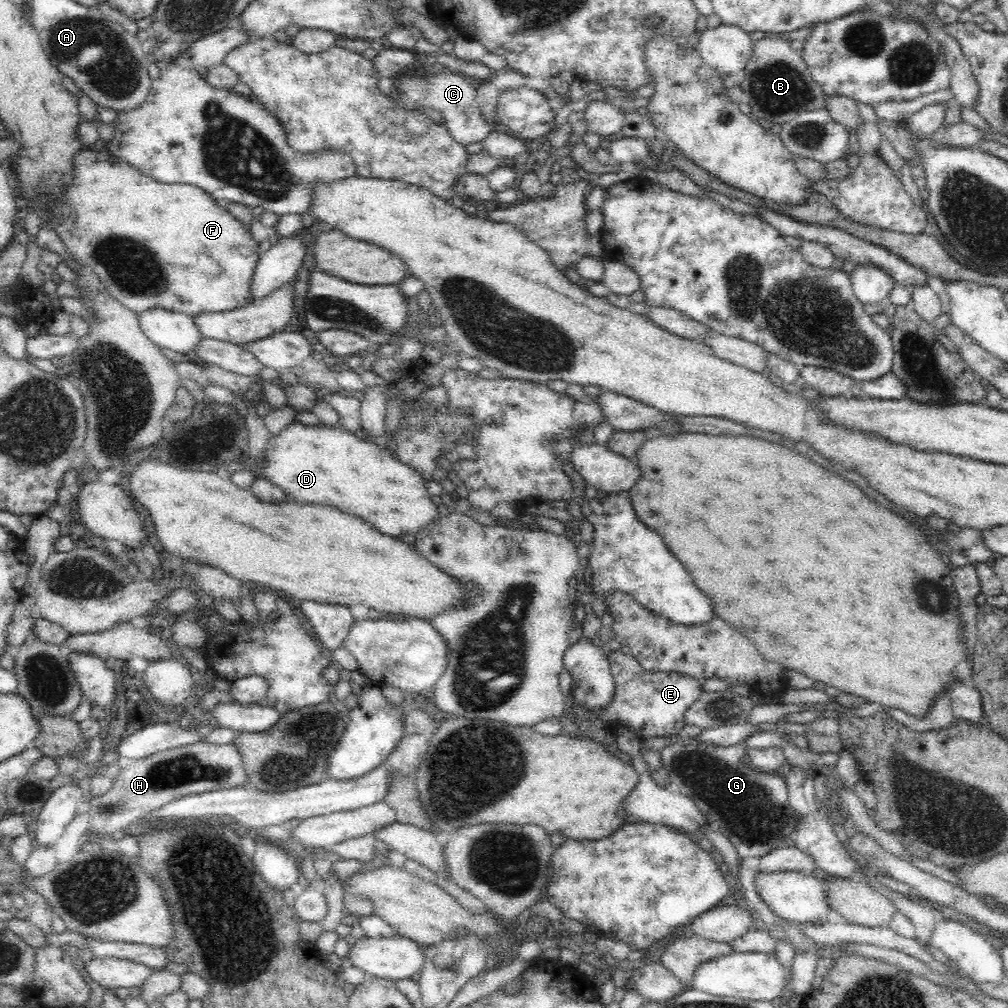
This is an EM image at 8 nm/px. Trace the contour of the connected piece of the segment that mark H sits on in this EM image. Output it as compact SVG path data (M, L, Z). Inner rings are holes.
M197 741L180 748L154 753L140 760L132 760L124 770L113 773L113 785L106 794L88 799L80 808L89 818L82 842L95 840L99 834L106 838L113 833L121 835L128 824L136 823L148 812L157 810L176 798L204 791L240 787L246 780L242 757L232 743L216 745Z

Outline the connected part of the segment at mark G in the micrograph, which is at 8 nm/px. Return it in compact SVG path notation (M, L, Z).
M696 738L692 739L680 739L679 741L674 741L672 744L664 747L661 750L661 770L667 778L669 778L668 785L665 787L670 792L677 792L682 796L687 796L691 798L695 805L698 807L698 810L701 810L703 814L708 814L708 816L712 816L714 820L716 820L715 829L720 831L728 840L730 840L731 844L735 846L737 850L737 854L739 858L760 858L760 856L766 855L766 852L770 852L772 849L782 848L787 846L792 841L792 836L794 836L794 826L796 826L796 820L798 820L798 813L792 810L792 807L788 804L788 789L787 782L785 781L785 777L780 775L780 773L764 773L762 771L758 771L756 769L752 769L750 765L748 765L748 760L746 756L746 752L748 752L748 747L742 745L742 743L734 745L734 746L720 746L715 745L714 743L705 743L696 740Z

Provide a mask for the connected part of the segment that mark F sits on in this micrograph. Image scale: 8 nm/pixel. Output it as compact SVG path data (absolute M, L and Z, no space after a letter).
M83 148L73 156L72 165L72 180L64 184L60 198L57 194L40 192L34 194L34 201L42 213L46 212L51 221L48 226L62 240L74 262L90 267L90 272L98 276L102 288L111 297L135 313L160 307L192 317L242 307L250 294L250 278L259 257L258 247L251 232L205 190L186 183L162 184L121 161L107 148Z

